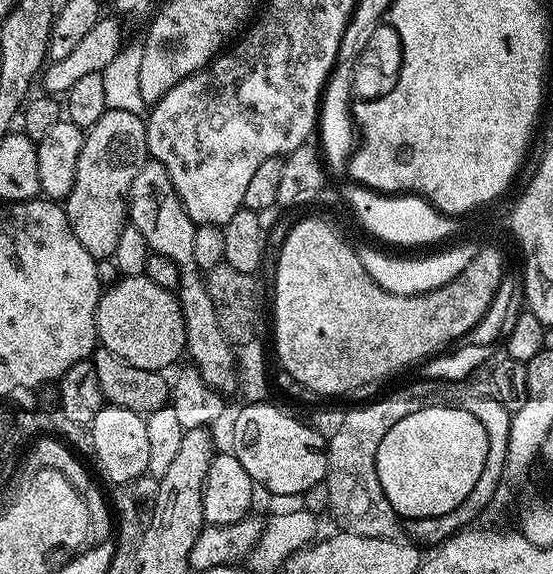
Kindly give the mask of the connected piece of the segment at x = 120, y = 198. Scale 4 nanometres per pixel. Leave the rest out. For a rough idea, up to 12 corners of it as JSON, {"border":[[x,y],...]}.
{"border":[[106,110],[85,131],[65,200],[73,236],[97,260],[129,222],[148,158],[147,123]]}

